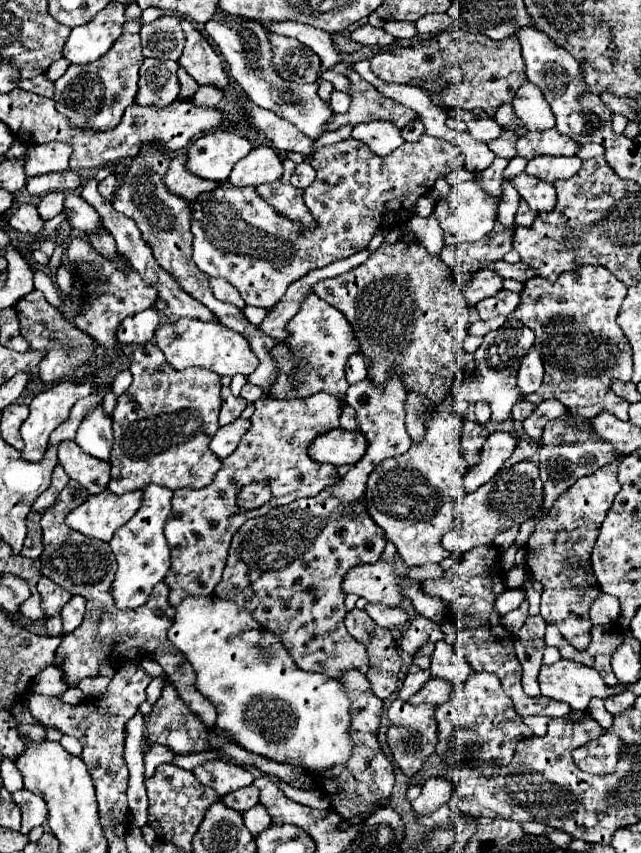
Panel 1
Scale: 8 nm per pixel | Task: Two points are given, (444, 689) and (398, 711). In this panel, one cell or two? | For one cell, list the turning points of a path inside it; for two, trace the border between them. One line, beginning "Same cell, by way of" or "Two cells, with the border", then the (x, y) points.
Two cells, with the border (409, 701), (411, 704), (414, 705), (424, 703), (436, 705)

